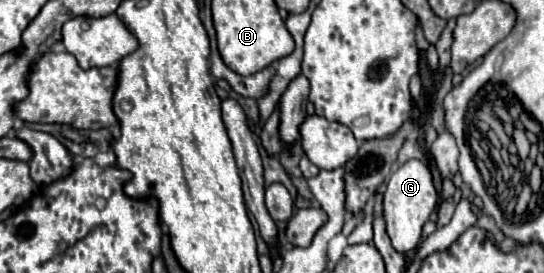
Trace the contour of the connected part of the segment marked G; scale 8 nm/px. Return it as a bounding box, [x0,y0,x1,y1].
[384,160,438,254]

